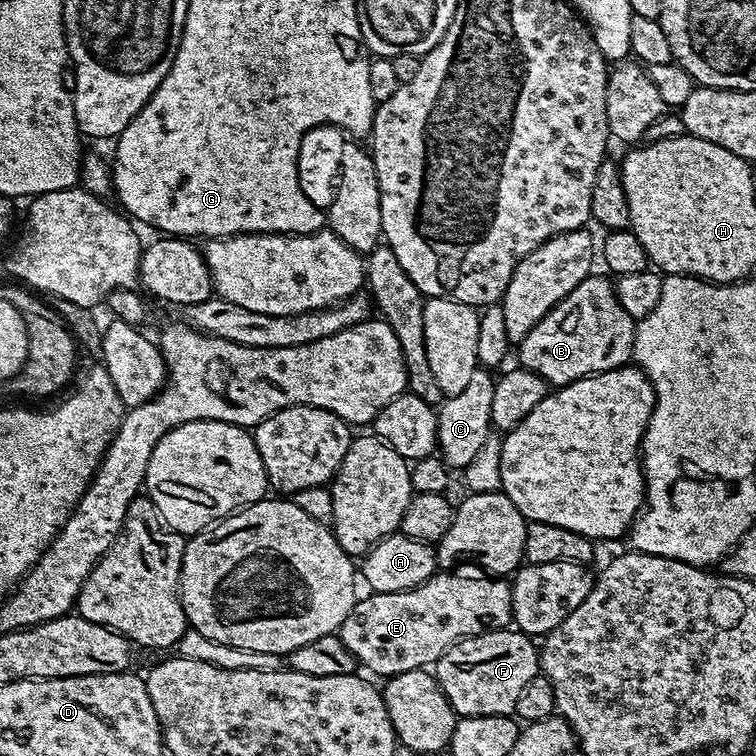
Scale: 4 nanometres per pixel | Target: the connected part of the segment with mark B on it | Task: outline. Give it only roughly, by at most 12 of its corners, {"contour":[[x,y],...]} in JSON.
{"contour":[[578,282],[526,338],[519,367],[563,386],[632,360],[615,283]]}

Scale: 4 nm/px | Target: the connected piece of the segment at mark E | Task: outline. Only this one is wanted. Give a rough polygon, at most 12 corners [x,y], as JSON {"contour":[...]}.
{"contour":[[440,570],[338,630],[380,678],[512,624],[507,579]]}

